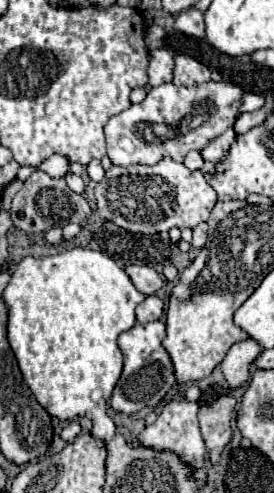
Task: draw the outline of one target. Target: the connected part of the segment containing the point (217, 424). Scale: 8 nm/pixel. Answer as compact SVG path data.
M222 395L212 403L200 407L200 431L206 443L208 467L220 463L220 453L232 441L232 413L238 399L232 395Z

